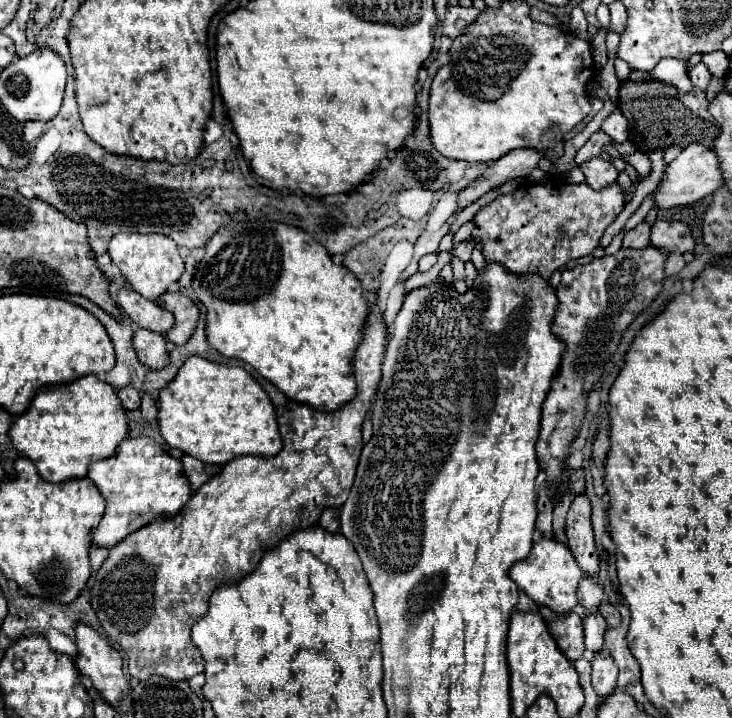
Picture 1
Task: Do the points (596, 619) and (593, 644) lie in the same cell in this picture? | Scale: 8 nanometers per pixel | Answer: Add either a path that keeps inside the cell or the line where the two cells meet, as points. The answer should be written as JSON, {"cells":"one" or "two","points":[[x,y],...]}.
{"cells":"one","points":[[592,632]]}

